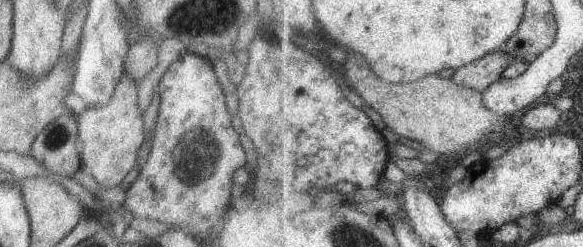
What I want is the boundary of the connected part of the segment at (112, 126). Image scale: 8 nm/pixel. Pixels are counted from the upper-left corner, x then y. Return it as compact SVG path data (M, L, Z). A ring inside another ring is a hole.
M125 73L125 77L116 84L108 103L86 108L82 117L78 117L82 168L107 188L120 186L126 174L135 166L138 149L144 141L145 129L137 101L138 88L138 83Z

